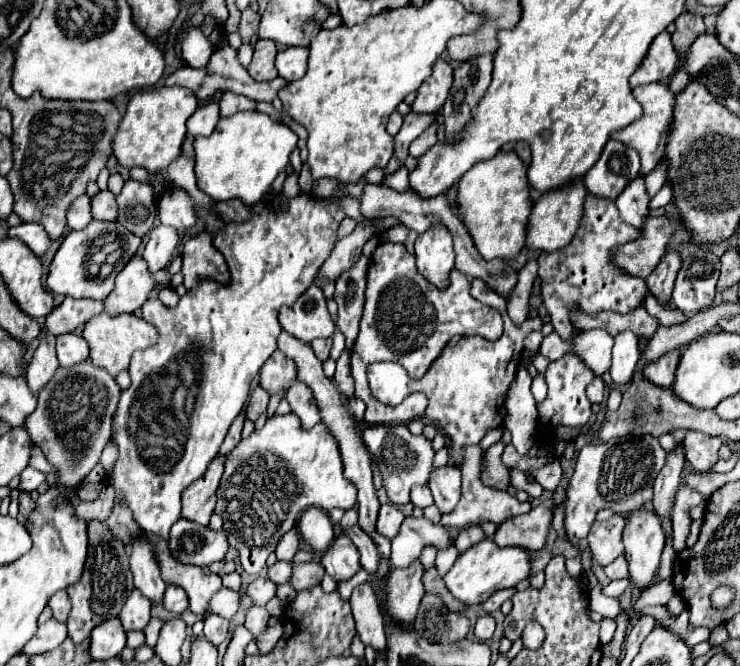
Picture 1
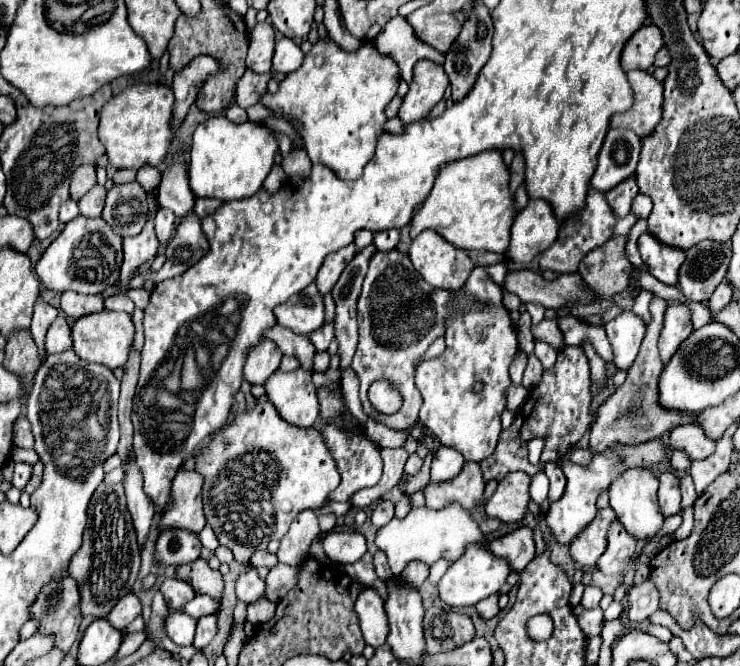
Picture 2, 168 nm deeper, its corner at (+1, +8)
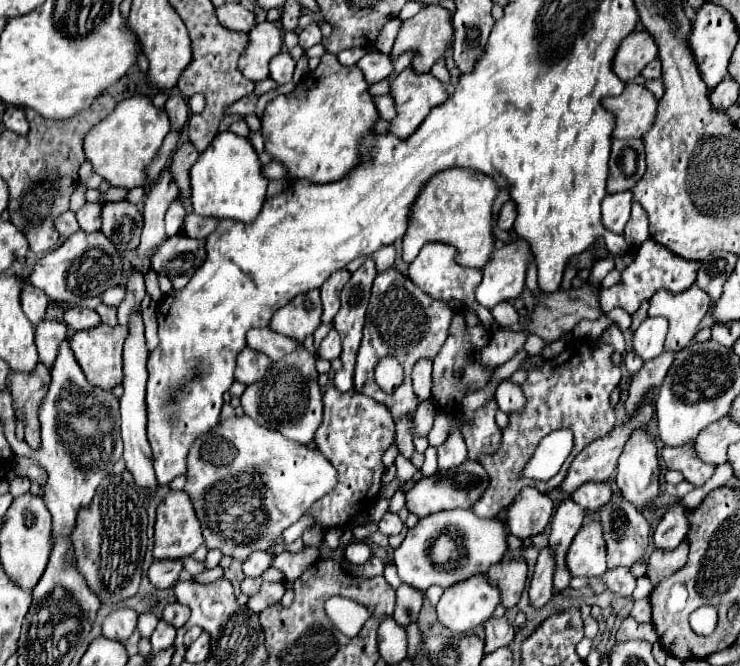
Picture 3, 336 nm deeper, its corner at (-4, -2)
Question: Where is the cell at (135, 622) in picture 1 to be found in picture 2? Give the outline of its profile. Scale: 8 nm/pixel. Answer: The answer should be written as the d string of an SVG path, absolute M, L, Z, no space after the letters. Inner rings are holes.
M130 592L118 600L118 604L112 608L112 612L106 618L108 618L108 622L114 624L114 628L124 630L140 614L142 614L142 602L136 594Z

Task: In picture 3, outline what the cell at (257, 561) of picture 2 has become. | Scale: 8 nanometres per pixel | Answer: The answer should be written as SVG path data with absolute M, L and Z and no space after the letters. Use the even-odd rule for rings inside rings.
M253 552L243 562L243 574L251 576L251 578L257 578L271 566L271 560L273 560L273 556L269 552Z

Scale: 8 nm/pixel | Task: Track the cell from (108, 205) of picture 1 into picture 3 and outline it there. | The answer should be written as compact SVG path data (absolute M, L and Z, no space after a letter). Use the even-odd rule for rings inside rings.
M85 204L77 212L77 222L83 232L97 232L101 228L101 204Z

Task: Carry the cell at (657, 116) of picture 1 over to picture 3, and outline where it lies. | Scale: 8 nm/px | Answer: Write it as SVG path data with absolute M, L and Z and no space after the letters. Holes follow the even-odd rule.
M625 84L619 96L603 98L601 104L615 116L615 138L641 138L653 124L659 102L645 86Z

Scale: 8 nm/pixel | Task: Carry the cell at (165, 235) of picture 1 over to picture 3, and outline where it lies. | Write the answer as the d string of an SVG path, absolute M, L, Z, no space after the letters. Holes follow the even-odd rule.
M175 200L171 202L167 214L165 214L165 228L167 228L167 236L175 236L179 234L181 226L183 226L183 218L187 214L187 208L181 200Z

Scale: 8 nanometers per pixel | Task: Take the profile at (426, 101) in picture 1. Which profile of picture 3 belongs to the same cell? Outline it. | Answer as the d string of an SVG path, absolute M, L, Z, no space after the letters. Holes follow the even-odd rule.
M409 68L391 80L389 94L397 108L397 116L389 122L389 132L399 140L409 138L427 114L447 98L445 86L433 74L413 74Z

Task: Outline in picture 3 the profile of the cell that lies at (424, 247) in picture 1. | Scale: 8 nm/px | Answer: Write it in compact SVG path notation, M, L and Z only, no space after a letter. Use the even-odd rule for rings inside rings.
M433 242L427 244L425 248L421 248L419 256L411 262L407 276L413 280L413 284L417 284L425 294L429 294L431 298L437 300L459 300L461 304L466 304L478 316L485 329L489 332L494 332L498 324L493 318L491 312L481 306L478 302L473 302L473 286L477 286L477 282L481 280L481 272L475 268L463 268L455 262L455 250L449 244L441 244L441 242Z

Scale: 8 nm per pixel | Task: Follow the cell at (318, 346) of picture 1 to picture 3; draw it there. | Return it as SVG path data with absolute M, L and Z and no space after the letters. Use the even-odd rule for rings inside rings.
M331 328L327 338L321 342L319 356L325 358L325 360L333 360L333 358L339 358L339 354L341 354L341 338L339 338L337 330Z

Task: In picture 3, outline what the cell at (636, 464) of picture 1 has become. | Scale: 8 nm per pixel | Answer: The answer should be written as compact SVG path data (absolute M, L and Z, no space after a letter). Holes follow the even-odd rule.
M549 548L541 550L529 584L529 602L533 608L543 608L553 596L553 566L555 566L553 552Z

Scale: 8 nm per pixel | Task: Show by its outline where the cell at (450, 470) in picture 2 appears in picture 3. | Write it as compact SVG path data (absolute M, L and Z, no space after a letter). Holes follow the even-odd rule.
M459 430L451 432L449 438L437 448L439 454L439 468L449 470L449 466L459 466L467 458L467 446Z

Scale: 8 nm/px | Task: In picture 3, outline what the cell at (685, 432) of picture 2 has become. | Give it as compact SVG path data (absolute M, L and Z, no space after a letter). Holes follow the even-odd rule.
M693 442L681 448L665 446L661 452L661 458L669 470L681 472L685 480L691 482L693 486L703 486L715 472L713 466L705 466L705 462L701 462L701 458L693 454Z

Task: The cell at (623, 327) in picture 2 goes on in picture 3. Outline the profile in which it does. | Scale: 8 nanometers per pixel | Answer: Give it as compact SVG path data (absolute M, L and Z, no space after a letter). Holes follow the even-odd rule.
M647 318L633 334L633 350L643 360L657 358L663 352L667 330L669 330L667 318Z

